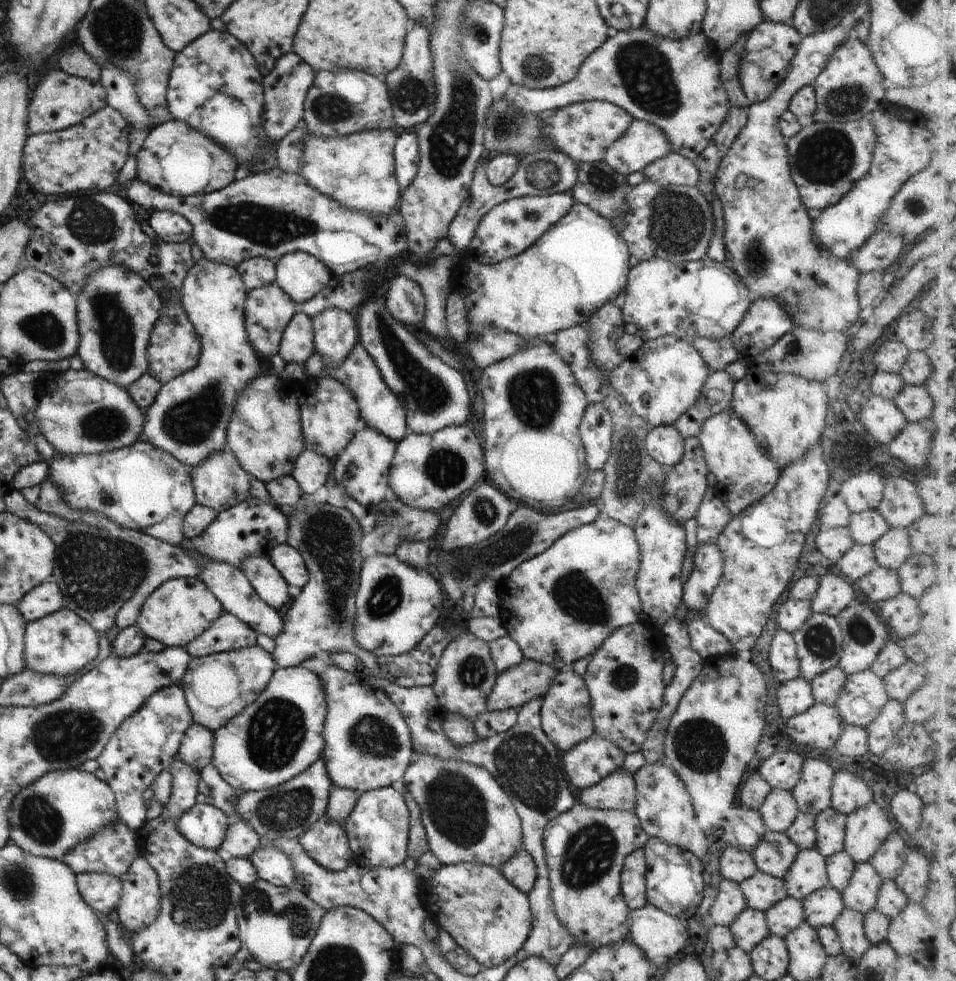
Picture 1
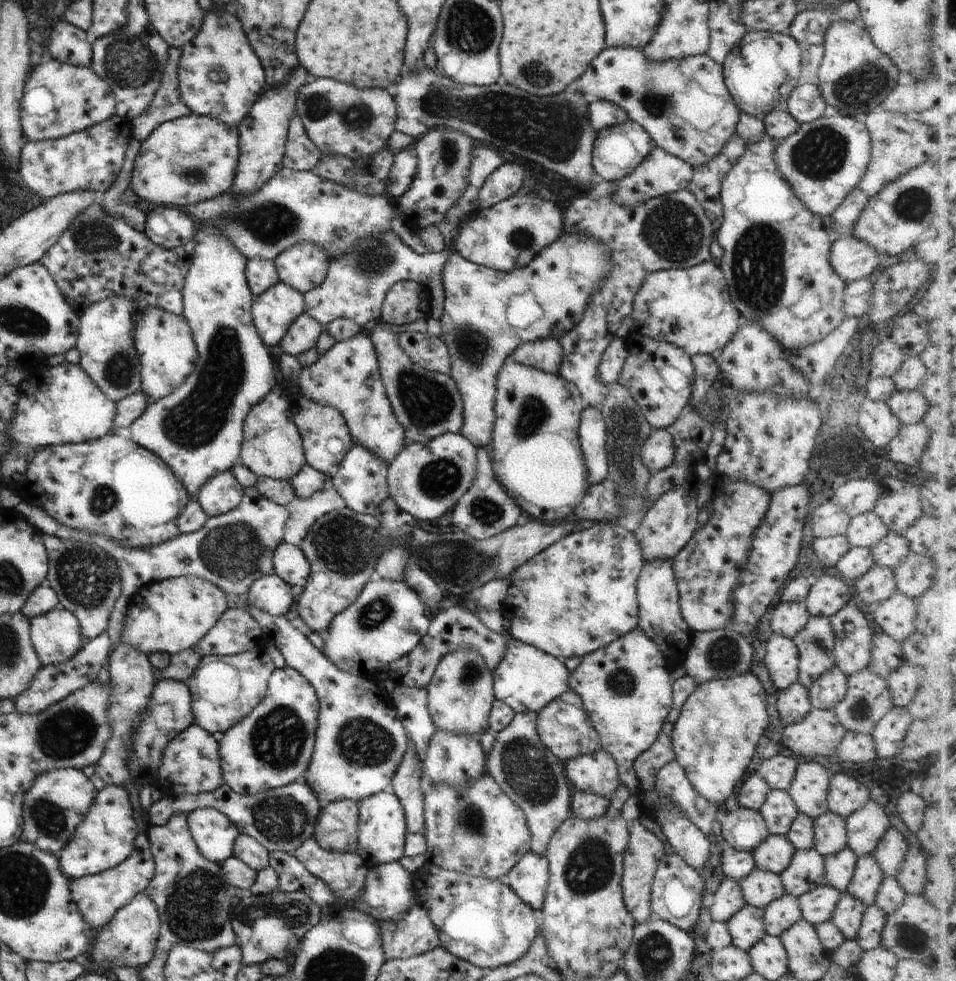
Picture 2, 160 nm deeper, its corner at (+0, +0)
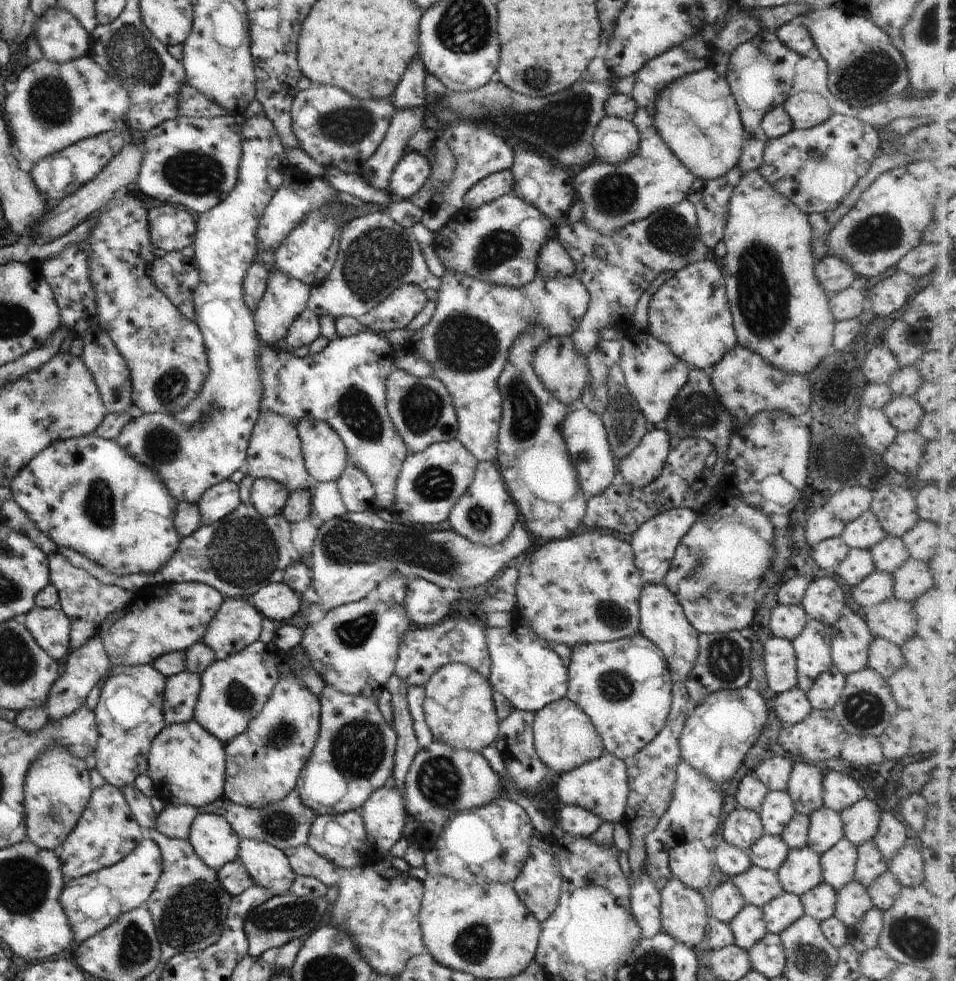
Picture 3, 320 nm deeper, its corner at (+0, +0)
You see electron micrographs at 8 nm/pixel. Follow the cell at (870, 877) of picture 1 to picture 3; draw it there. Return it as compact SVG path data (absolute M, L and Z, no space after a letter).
M873 840L858 845L853 880L868 888L887 871L887 861Z

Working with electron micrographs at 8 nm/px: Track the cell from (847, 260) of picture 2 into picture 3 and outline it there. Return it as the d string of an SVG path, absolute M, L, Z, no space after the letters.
M832 254L826 255L815 264L815 275L829 295L848 289L858 278L846 260L841 261Z

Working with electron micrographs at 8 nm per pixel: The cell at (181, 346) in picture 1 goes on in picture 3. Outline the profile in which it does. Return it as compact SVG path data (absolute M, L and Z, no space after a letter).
M121 192L100 211L92 213L93 227L87 242L87 259L90 282L95 290L96 316L98 327L115 344L118 352L126 361L131 380L132 402L135 412L141 414L166 413L170 416L187 407L197 397L209 376L209 364L204 337L198 325L188 320L172 301L152 281L149 275L154 259L152 251L156 248L152 242L148 226L148 213L145 204L137 197Z

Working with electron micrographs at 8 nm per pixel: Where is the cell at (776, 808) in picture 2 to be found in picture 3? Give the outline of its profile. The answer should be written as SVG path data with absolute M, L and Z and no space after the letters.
M768 791L762 806L760 818L766 835L779 835L796 814L790 795L784 791Z

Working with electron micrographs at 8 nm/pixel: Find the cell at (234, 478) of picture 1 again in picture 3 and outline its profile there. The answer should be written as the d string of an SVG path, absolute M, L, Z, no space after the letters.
M230 479L211 486L197 502L201 524L209 525L222 520L240 506L239 485Z

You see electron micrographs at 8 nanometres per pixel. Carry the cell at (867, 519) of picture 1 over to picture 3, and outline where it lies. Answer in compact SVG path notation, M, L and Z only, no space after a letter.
M868 510L854 520L847 522L840 537L850 549L870 551L887 535L875 514Z

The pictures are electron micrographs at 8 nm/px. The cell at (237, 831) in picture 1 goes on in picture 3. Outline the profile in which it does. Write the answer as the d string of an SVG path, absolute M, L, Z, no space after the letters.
M245 838L239 839L237 860L240 861L244 865L244 868L249 872L253 884L257 887L266 889L274 897L288 894L294 879L297 877L287 861L288 857L283 851L264 841Z

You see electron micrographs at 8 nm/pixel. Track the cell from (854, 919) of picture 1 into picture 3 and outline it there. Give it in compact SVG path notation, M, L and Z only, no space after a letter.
M854 880L839 888L836 898L834 917L839 918L848 928L852 928L873 907L867 888Z

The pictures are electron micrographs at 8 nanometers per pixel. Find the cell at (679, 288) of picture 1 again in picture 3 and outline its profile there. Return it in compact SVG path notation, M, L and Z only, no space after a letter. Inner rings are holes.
M710 260L690 263L664 282L649 302L648 320L649 332L680 357L690 370L710 371L719 360L723 360L726 352L737 346L724 275ZM708 316L722 316L710 326L710 332Z

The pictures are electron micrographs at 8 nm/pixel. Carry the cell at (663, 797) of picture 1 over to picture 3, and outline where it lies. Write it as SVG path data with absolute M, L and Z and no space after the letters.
M700 839L680 843L669 852L670 872L682 884L700 892L708 886L712 874L713 854Z

